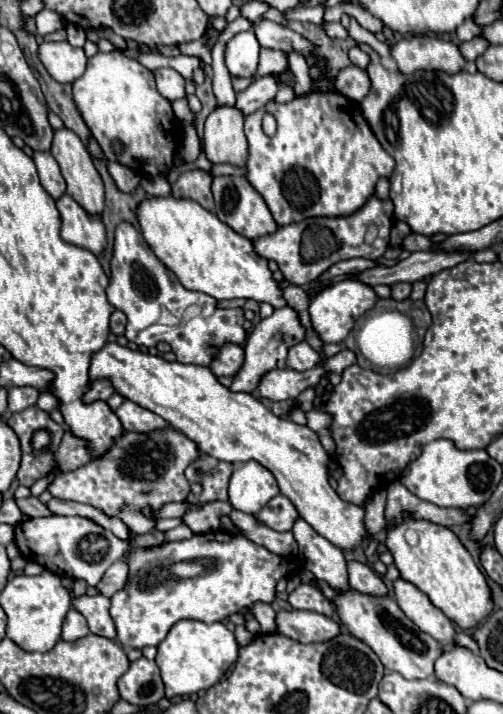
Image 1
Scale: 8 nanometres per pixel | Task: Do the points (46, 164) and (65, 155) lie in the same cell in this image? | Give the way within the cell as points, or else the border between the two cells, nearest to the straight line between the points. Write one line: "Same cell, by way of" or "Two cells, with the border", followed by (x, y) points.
Two cells, with the border (50, 151), (53, 158), (59, 163), (61, 174), (66, 182), (66, 193)

